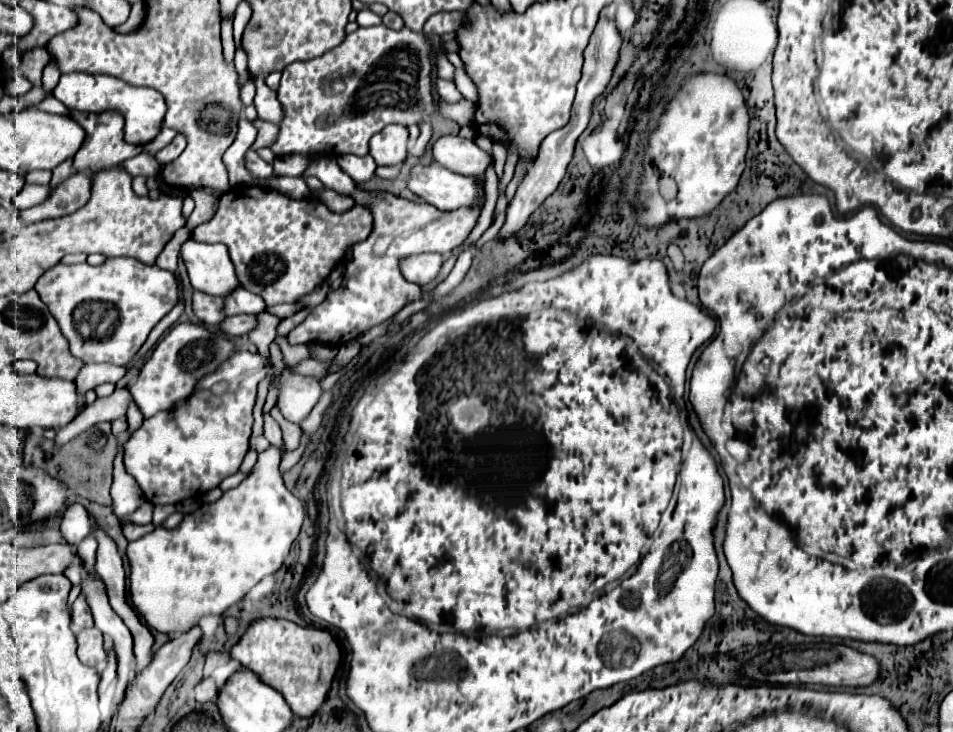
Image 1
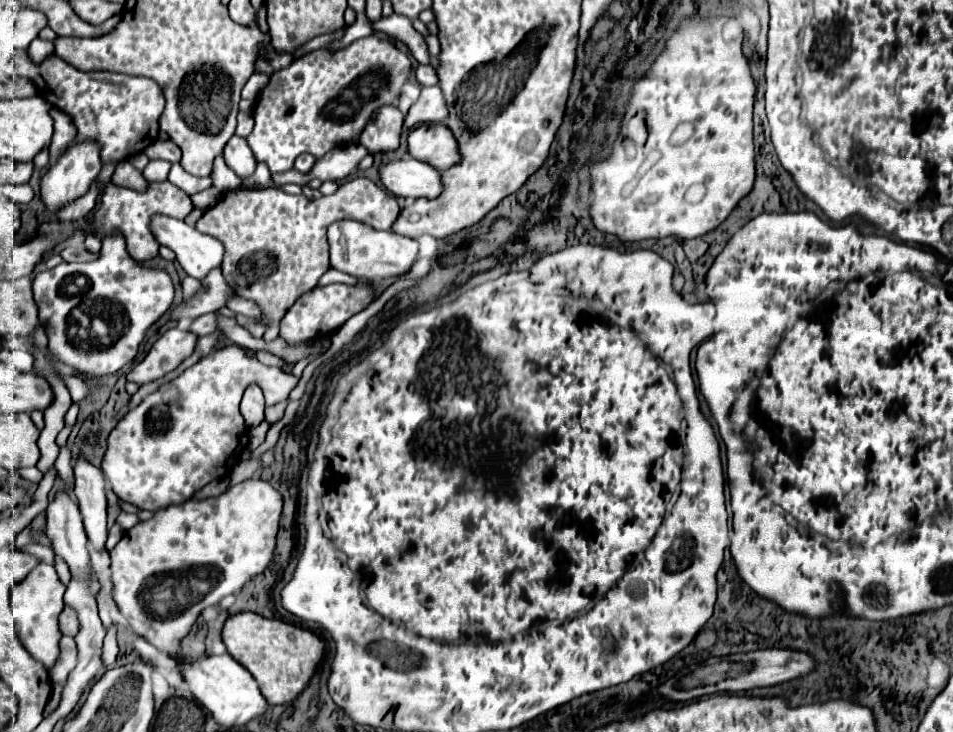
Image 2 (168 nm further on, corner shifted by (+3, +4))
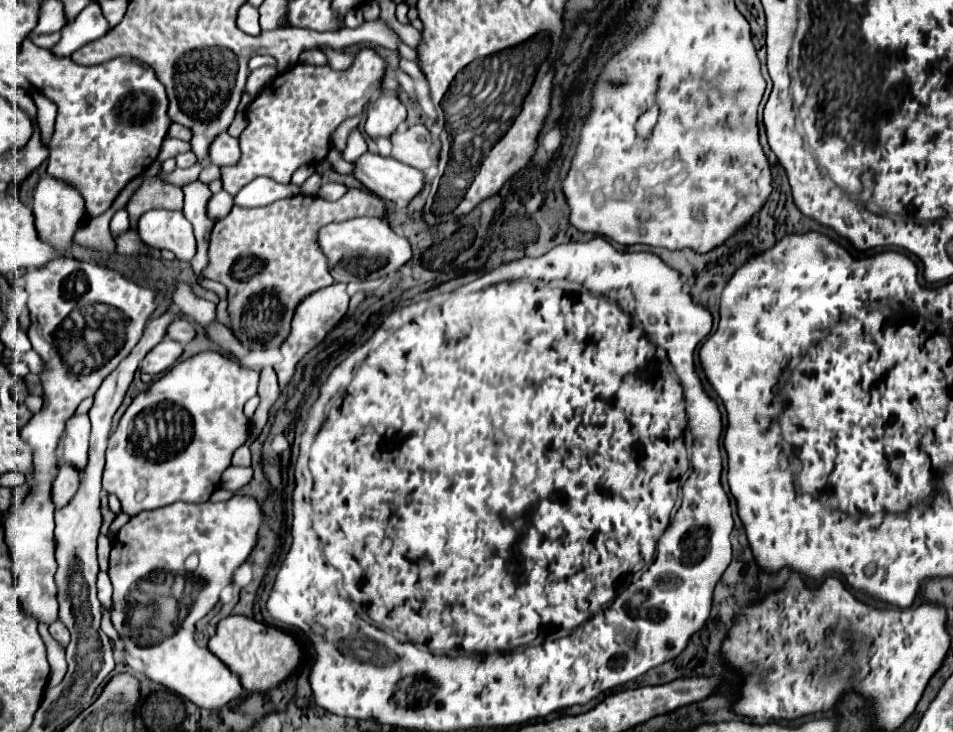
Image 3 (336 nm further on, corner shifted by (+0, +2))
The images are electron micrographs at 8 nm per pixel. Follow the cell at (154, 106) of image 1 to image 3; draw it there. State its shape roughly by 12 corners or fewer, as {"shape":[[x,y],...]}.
{"shape":[[32,40],[20,72],[58,106],[48,174],[88,216],[158,158],[150,66],[80,66]]}

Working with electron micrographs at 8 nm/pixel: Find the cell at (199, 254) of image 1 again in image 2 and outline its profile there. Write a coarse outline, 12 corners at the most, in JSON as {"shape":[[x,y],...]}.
{"shape":[[155,216],[159,244],[189,276],[221,268],[225,248],[183,220]]}

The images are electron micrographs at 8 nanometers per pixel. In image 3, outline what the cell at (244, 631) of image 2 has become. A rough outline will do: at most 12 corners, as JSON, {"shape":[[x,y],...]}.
{"shape":[[220,620],[208,650],[248,692],[278,686],[302,660],[290,634]]}

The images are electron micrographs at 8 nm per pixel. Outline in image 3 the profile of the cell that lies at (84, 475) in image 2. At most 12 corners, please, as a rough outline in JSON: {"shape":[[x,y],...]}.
{"shape":[[74,414],[66,422],[64,460],[88,460],[90,420]]}

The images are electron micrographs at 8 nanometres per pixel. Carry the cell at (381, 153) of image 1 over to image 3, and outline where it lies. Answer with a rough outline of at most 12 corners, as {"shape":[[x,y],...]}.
{"shape":[[398,96],[368,104],[366,134],[390,136],[406,120]]}

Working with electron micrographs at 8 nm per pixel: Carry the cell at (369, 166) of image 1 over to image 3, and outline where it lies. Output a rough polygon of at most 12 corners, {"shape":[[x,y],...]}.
{"shape":[[352,130],[344,148],[344,158],[354,162],[366,152],[360,130]]}

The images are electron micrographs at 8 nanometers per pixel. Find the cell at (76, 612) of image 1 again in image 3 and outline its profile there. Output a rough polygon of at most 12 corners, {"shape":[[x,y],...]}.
{"shape":[[62,622],[50,626],[50,636],[66,648],[70,642],[68,628]]}

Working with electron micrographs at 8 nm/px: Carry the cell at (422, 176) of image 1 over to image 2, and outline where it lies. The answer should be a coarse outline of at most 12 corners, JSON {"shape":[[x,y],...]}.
{"shape":[[411,156],[383,166],[395,196],[437,198],[441,172]]}

